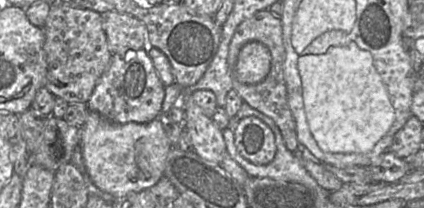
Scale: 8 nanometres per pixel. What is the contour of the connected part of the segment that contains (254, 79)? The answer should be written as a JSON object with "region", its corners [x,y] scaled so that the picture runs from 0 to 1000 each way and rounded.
{"region":[[[594,197],[564,250],[552,356],[568,399],[608,404],[632,361],[637,313],[634,236],[616,202]]]}

